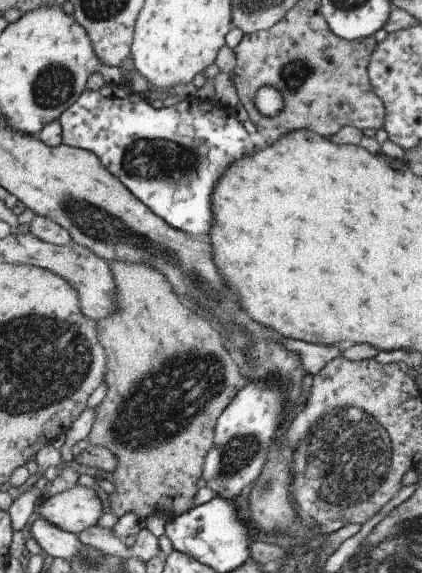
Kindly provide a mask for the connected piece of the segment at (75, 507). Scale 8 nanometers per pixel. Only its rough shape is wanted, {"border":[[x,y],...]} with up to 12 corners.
{"border":[[76,484],[40,498],[34,518],[78,535],[102,514],[98,496]]}

